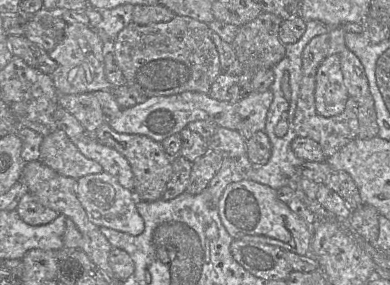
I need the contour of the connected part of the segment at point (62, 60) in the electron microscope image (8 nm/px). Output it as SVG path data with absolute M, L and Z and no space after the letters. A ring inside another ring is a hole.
M81 23L67 24L61 42L50 52L49 56L57 63L51 77L54 86L61 95L78 95L95 93L101 90L112 90L104 72L104 55L107 46L97 31Z

